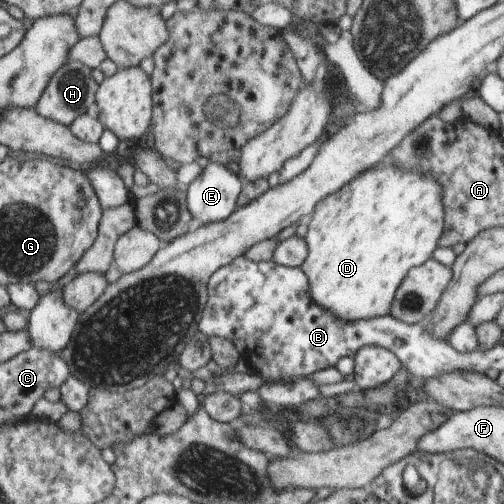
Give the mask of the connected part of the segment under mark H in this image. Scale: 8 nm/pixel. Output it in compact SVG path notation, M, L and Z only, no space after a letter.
M68 61L64 64L52 76L46 90L39 98L39 102L34 106L37 113L44 118L68 126L80 115L92 113L96 104L95 96L99 89L98 82L92 77L92 70L89 66L78 61Z

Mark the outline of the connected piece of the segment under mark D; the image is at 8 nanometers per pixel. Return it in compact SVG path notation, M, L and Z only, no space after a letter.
M394 163L364 171L339 191L328 195L311 215L305 235L309 253L300 266L310 281L311 299L345 321L388 315L408 271L432 258L445 226L443 185L430 173L405 171Z

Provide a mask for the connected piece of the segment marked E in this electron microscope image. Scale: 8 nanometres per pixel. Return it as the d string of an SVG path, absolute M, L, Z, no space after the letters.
M209 161L202 173L185 186L191 216L199 218L202 225L230 218L242 190L240 179L224 164Z

